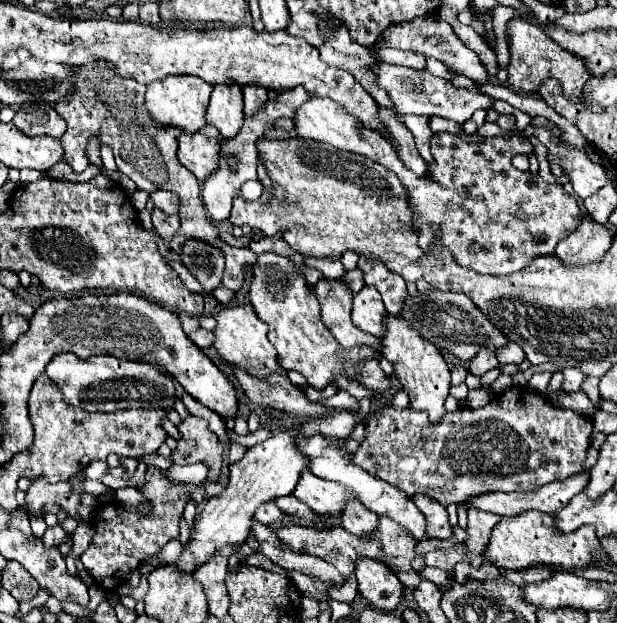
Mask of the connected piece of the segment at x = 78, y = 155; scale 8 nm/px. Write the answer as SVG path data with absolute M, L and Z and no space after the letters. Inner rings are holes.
M99 61L99 65L67 65L67 69L75 69L79 73L79 83L75 85L75 97L77 101L71 101L71 93L63 97L63 101L55 101L57 113L67 121L67 131L59 139L63 145L63 161L75 171L81 173L89 165L85 157L85 145L87 139L97 135L101 143L107 143L113 147L117 167L123 175L127 175L135 185L147 193L153 193L157 189L169 189L177 193L179 197L179 221L181 227L171 241L173 251L179 251L177 243L183 243L187 239L197 239L203 243L213 243L215 247L221 243L217 237L217 227L213 221L207 219L207 211L201 201L201 191L197 177L185 169L177 161L177 143L181 129L167 127L159 129L155 121L151 121L151 115L147 113L143 105L143 97L147 91L147 85L135 81L133 77L123 77L117 73L115 65L107 65L107 61ZM111 101L111 105L107 105ZM127 125L127 127L125 127Z

